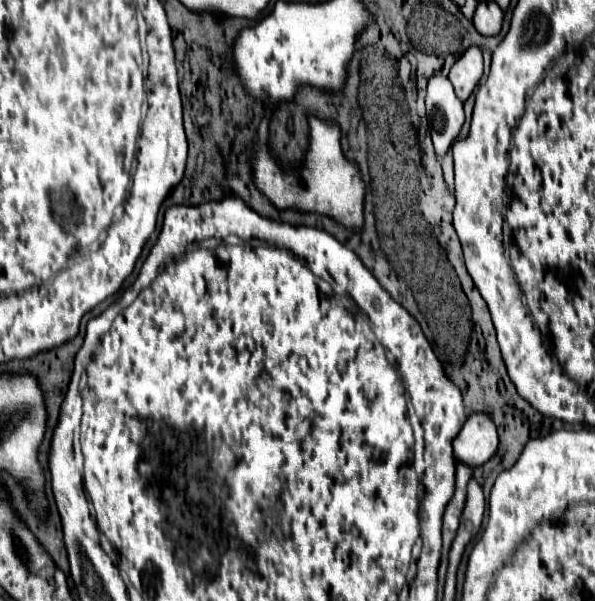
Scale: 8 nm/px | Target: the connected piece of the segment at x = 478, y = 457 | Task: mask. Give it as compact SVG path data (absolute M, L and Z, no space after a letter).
M472 413L454 439L454 459L468 467L484 465L498 449L494 421L482 413Z

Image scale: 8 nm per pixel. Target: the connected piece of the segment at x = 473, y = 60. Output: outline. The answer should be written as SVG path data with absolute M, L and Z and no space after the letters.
M470 47L450 69L450 83L460 101L466 101L468 95L474 91L482 77L482 51L478 47Z

